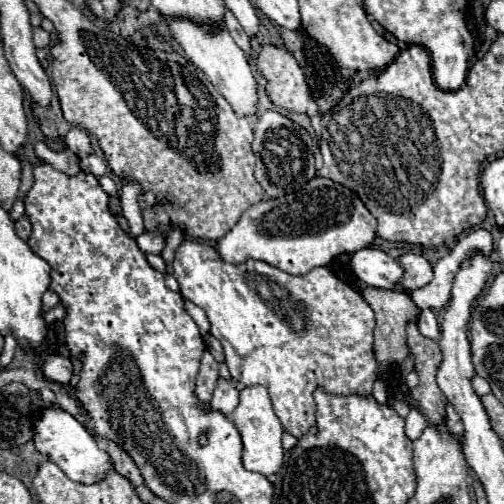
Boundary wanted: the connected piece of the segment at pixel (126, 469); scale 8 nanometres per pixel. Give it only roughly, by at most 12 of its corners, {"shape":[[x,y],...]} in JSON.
{"shape":[[108,442],[108,456],[114,470],[130,480],[134,488],[142,484],[142,476],[128,454],[122,454],[114,442]]}

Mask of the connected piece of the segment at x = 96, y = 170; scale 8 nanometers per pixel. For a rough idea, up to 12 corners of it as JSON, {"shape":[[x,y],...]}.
{"shape":[[92,154],[81,160],[80,169],[99,178],[108,167],[103,158]]}

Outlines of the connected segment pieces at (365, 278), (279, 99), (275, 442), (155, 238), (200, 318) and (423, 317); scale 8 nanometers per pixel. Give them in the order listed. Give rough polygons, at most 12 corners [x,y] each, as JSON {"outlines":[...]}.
{"outlines":[[[376,248],[350,256],[358,280],[398,288],[398,260]],[[262,44],[256,68],[274,106],[308,110],[304,72],[284,46]],[[246,386],[232,422],[244,468],[264,476],[282,466],[282,424],[264,386]],[[162,228],[146,230],[136,238],[146,254],[164,250]],[[184,300],[186,312],[200,326],[202,334],[208,334],[210,324],[204,310]],[[422,310],[418,328],[430,340],[440,338],[432,310]]]}

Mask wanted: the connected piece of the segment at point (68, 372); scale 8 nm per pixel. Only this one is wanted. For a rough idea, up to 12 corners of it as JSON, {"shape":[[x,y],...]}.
{"shape":[[50,354],[42,372],[52,382],[68,384],[70,358]]}

